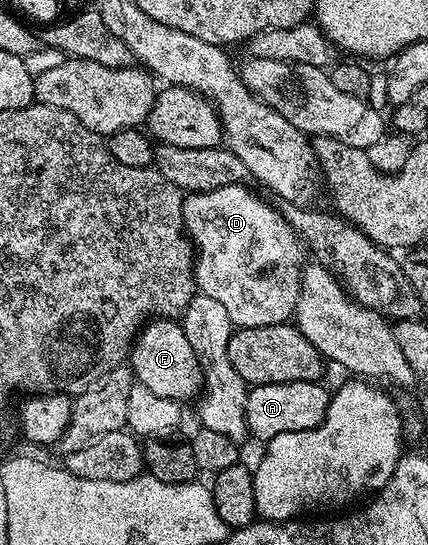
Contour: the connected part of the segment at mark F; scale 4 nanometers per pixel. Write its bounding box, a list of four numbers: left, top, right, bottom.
[129,318,205,402]

